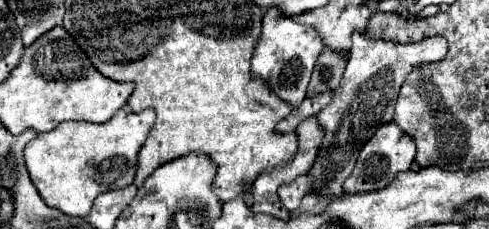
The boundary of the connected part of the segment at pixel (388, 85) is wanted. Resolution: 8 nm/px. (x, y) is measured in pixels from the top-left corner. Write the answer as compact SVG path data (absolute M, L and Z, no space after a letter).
M356 31L352 35L352 49L340 87L334 91L334 99L318 113L318 123L324 127L326 137L322 141L316 163L310 173L314 175L314 191L322 195L342 195L342 183L352 173L356 157L374 131L392 121L394 103L406 75L424 63L434 63L446 57L448 43L444 37L430 37L420 43L394 43L384 39L370 39L366 33Z

